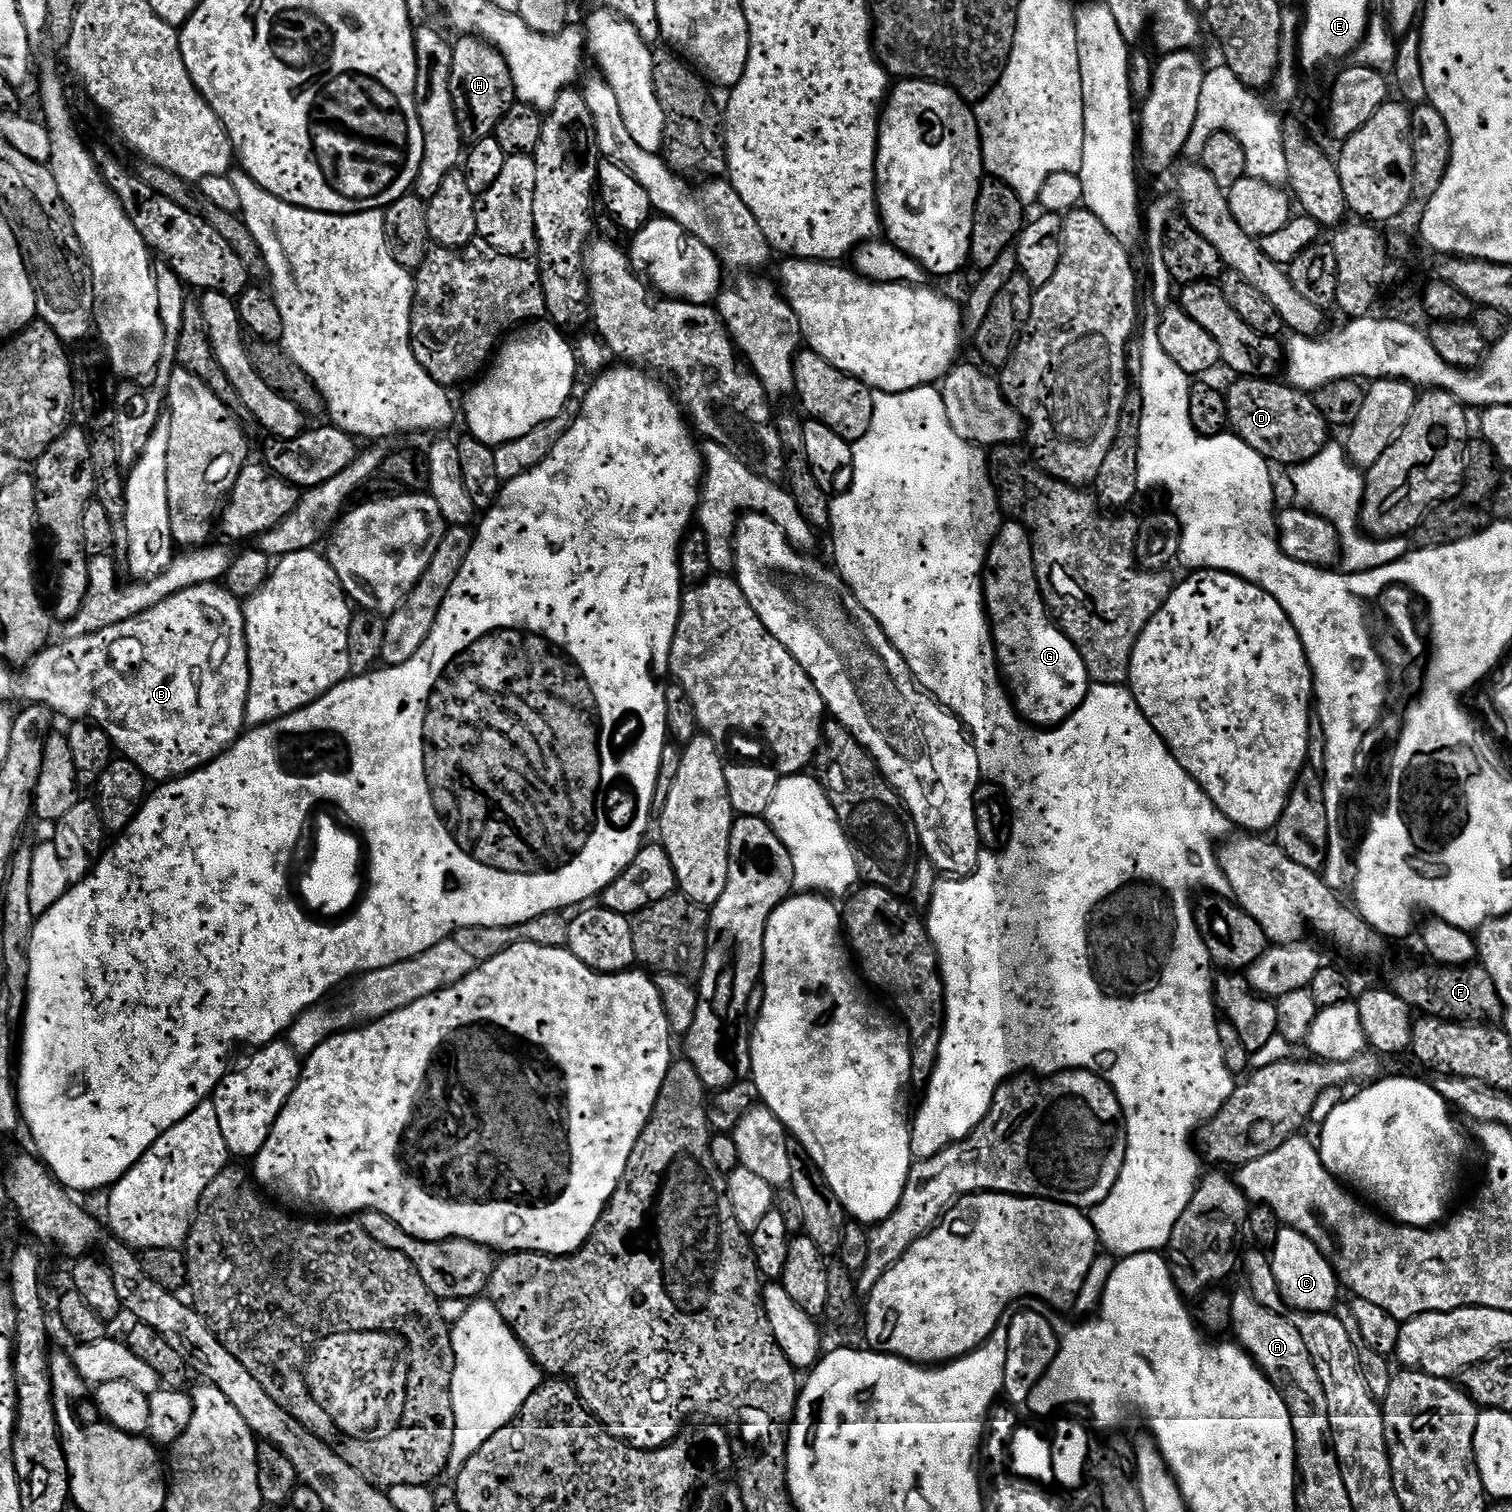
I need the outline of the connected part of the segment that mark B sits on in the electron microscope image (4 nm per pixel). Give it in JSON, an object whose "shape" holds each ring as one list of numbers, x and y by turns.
{"shape":[[219,583,190,586,161,604,147,608,142,614,130,618,126,622,118,622,114,626,106,626,106,630,98,630,94,634,74,636,65,639,65,644,53,643,33,658,32,663,23,669,24,696,28,704,44,704,52,709,57,717,69,716,69,721,87,720,96,724,111,738,113,745,122,751,123,759,133,760,144,772,149,781,167,782,177,780,180,776,188,776,199,768,204,768,212,760,218,759,232,747,235,740,240,739,246,728,246,698,250,690,250,662,248,661,248,643,244,633,244,610,241,601,228,593,227,587]]}

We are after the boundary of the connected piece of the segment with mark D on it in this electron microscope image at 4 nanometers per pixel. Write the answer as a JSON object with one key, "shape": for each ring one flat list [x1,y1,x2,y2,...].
{"shape":[[1236,378,1233,381,1233,384,1226,388,1228,423,1231,431,1239,436,1242,442,1246,442,1246,446,1250,446,1255,452,1262,454,1265,460,1273,465,1304,464,1330,443,1330,436,1328,436,1330,425,1318,410,1315,399,1309,393,1301,392,1299,388,1294,388,1287,382,1279,384,1279,379,1276,378]]}

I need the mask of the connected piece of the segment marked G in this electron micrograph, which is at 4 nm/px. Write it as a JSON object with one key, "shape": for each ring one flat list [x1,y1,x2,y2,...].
{"shape":[[1004,522,996,541,988,550,988,561,984,564,984,607,988,622,992,625,992,641,996,644,996,663,1000,666,1001,677,1011,695,1017,712,1033,726,1059,726,1069,720,1082,706,1090,681,1082,654,1070,642,1070,638,1054,623,1040,587,1036,581,1032,538,1021,524]]}

